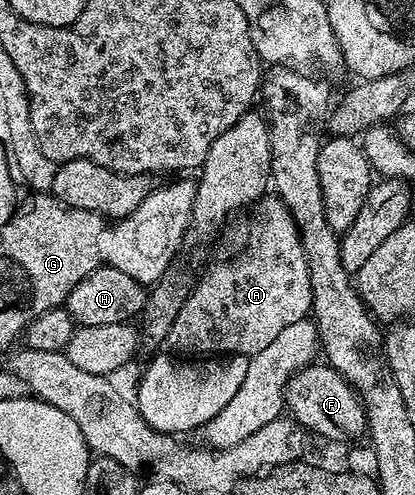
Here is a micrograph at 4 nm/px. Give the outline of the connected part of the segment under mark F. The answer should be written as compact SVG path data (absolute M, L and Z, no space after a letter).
M314 362L299 369L285 387L285 407L302 428L329 440L360 441L367 432L365 406L355 389L328 363Z

